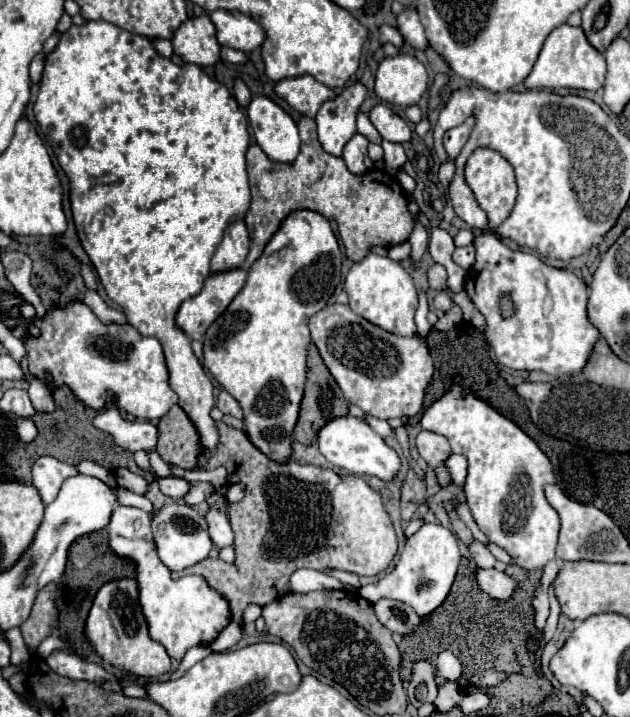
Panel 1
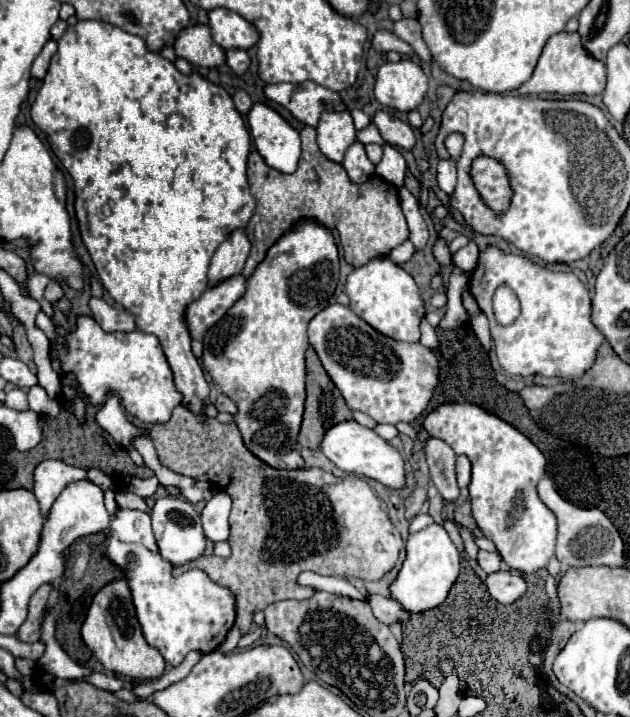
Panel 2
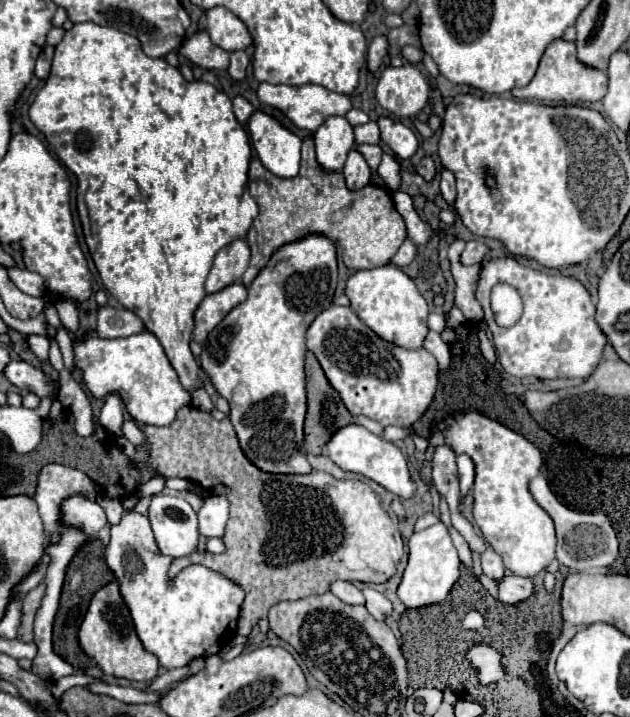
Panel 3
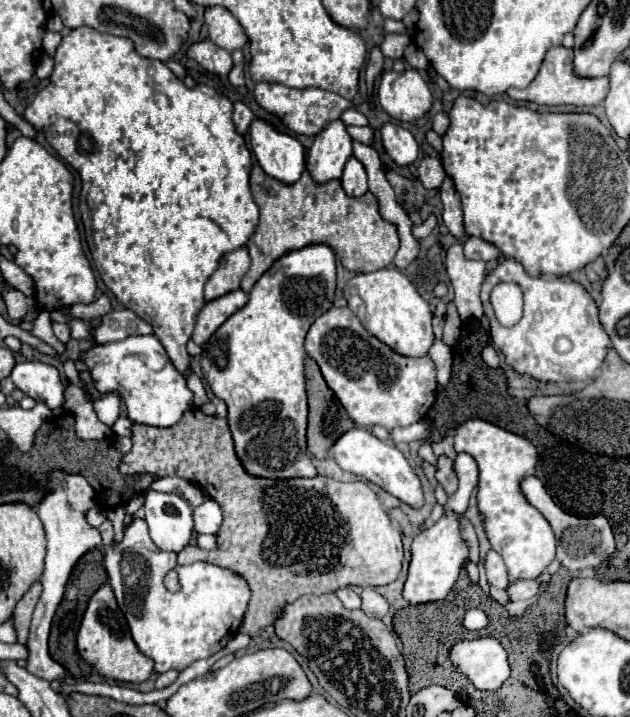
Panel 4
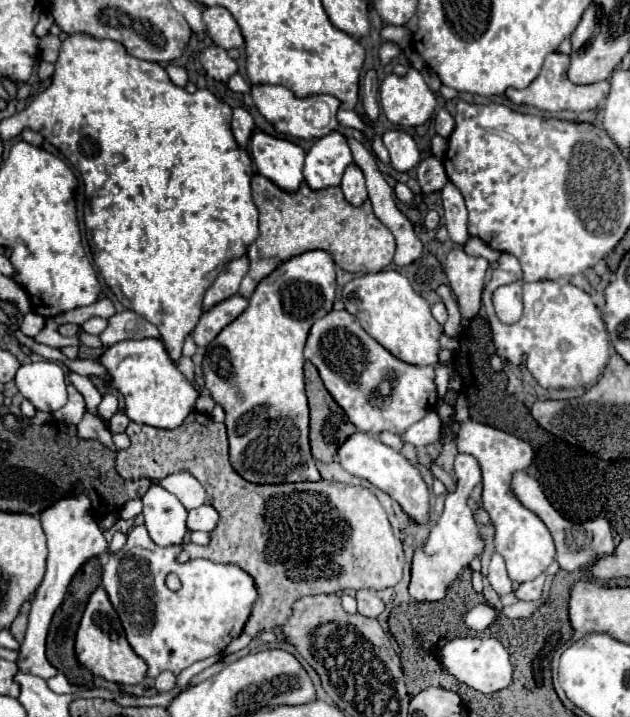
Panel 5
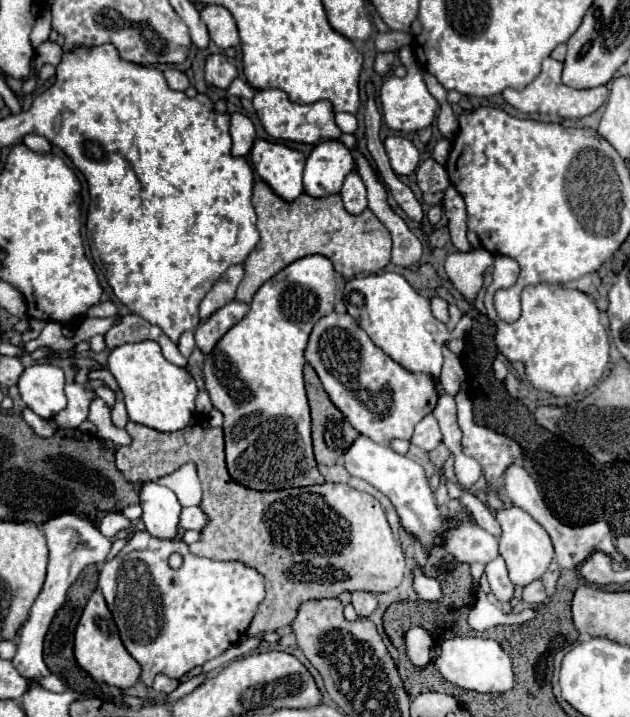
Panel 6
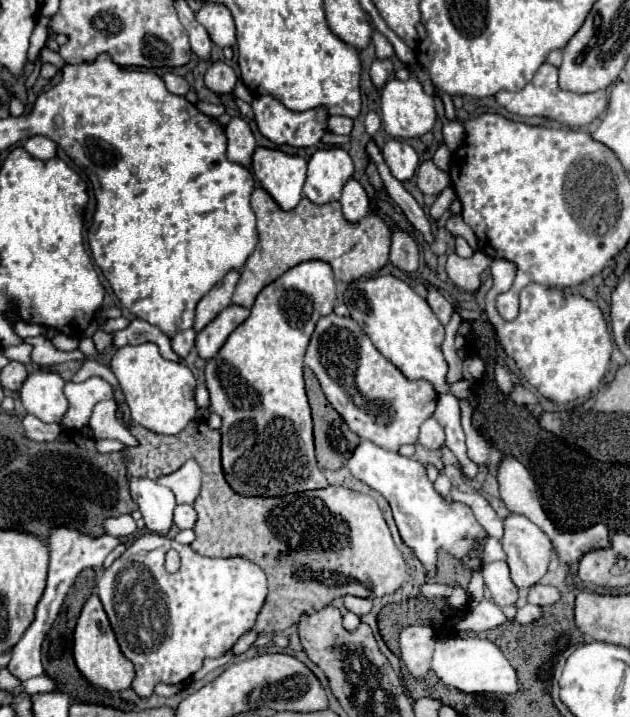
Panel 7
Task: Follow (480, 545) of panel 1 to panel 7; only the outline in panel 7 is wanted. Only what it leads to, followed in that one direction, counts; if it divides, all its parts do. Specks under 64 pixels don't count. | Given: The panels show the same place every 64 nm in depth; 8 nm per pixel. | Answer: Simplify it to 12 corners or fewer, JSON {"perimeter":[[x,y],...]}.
{"perimeter":[[506,562],[482,566],[484,582],[498,606],[516,604],[518,588]]}

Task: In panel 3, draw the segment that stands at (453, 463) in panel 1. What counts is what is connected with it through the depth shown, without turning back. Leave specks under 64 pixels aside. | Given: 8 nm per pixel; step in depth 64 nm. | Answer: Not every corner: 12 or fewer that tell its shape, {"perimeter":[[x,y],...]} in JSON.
{"perimeter":[[458,456],[460,490],[466,494],[474,482],[474,462]]}

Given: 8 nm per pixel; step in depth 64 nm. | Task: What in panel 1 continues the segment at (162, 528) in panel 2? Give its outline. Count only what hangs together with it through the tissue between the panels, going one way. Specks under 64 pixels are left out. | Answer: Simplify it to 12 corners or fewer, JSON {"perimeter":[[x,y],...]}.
{"perimeter":[[186,504],[152,518],[158,556],[170,570],[206,560],[206,518]]}

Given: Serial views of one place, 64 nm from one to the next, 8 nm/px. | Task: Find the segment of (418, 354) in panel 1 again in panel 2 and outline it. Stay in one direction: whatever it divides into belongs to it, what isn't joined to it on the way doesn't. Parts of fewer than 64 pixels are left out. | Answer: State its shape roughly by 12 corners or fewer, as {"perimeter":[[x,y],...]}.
{"perimeter":[[350,306],[310,320],[310,346],[350,410],[412,422],[438,360]]}

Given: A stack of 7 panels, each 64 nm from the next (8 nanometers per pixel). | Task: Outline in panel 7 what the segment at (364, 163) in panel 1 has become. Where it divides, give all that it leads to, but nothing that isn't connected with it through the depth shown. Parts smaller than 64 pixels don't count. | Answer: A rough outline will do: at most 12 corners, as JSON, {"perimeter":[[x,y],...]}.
{"perimeter":[[356,178],[344,184],[340,204],[346,220],[370,212],[368,194]]}

